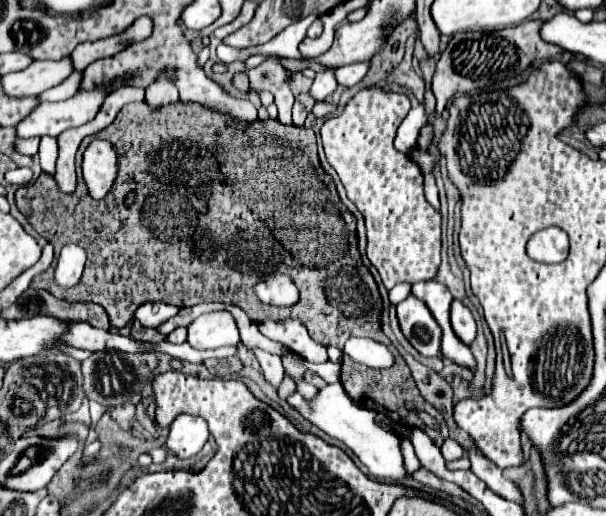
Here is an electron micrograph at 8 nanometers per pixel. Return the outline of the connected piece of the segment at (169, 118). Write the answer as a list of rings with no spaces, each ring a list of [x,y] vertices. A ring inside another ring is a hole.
[[[138,102],[124,106],[108,128],[84,138],[76,153],[75,164],[77,188],[74,194],[62,194],[54,178],[44,171],[34,184],[24,186],[16,192],[18,210],[28,218],[30,226],[54,246],[54,250],[60,250],[66,242],[74,242],[88,254],[80,284],[66,290],[50,290],[56,298],[70,304],[100,304],[108,312],[110,324],[118,330],[132,320],[136,308],[144,302],[164,302],[178,308],[202,302],[222,302],[240,306],[248,314],[248,318],[258,324],[268,318],[280,320],[286,316],[296,316],[306,324],[310,336],[322,346],[334,344],[342,350],[344,342],[350,336],[372,338],[384,344],[394,354],[394,364],[388,370],[374,370],[354,362],[350,356],[344,356],[340,380],[352,400],[364,408],[378,410],[392,422],[404,426],[426,428],[426,424],[414,412],[408,412],[404,408],[404,400],[412,400],[418,410],[424,410],[436,418],[436,410],[420,396],[406,362],[380,328],[382,302],[378,286],[358,254],[356,218],[340,202],[334,180],[320,166],[316,136],[312,128],[286,128],[272,118],[244,122],[240,118],[208,110],[206,106],[194,102],[172,102],[170,106],[160,108]],[[99,137],[110,140],[118,148],[122,160],[122,176],[118,176],[106,200],[94,202],[86,194],[82,160],[90,142]],[[130,190],[136,192],[136,198],[132,204],[126,204],[126,196]],[[264,274],[290,276],[300,292],[300,300],[296,302],[296,306],[278,308],[260,302],[256,298],[254,284],[260,282]]]

